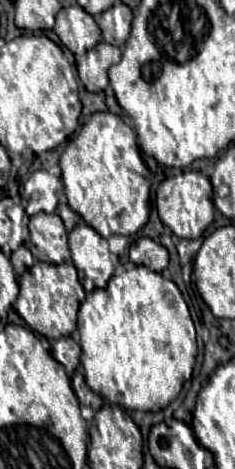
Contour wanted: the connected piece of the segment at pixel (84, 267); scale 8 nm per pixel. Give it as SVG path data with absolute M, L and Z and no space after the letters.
M78 223L68 234L71 258L78 278L86 291L104 288L114 273L116 257L108 249L108 241L100 237L88 223Z

